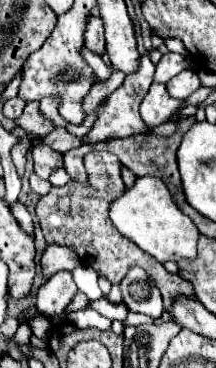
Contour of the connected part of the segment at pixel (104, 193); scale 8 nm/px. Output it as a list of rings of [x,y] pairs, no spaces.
[[[109,151],[87,153],[85,169],[89,173],[87,185],[69,181],[65,187],[53,187],[47,193],[47,197],[39,199],[35,211],[37,211],[39,225],[43,229],[47,243],[71,247],[85,265],[93,267],[99,275],[107,277],[113,285],[125,277],[125,273],[127,273],[127,269],[131,269],[131,265],[143,267],[147,271],[147,275],[151,277],[151,281],[155,281],[155,285],[159,285],[159,291],[163,295],[163,303],[165,303],[167,311],[173,307],[173,303],[179,297],[197,299],[193,285],[189,281],[185,281],[181,275],[167,273],[167,269],[159,261],[155,261],[151,255],[141,251],[133,241],[125,239],[115,229],[115,225],[109,221],[109,205],[125,189],[121,177],[109,177]]]

